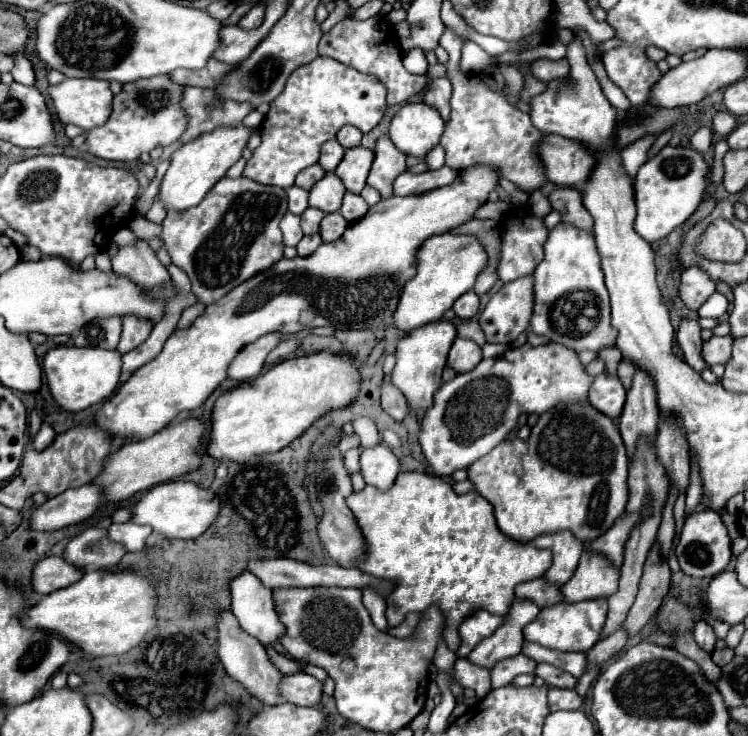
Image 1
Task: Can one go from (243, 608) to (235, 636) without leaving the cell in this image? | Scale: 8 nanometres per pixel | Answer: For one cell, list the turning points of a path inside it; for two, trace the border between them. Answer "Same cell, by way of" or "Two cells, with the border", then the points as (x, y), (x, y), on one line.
Two cells, with the border (231, 611), (232, 614), (236, 615), (240, 626), (250, 636), (256, 638), (265, 648)

